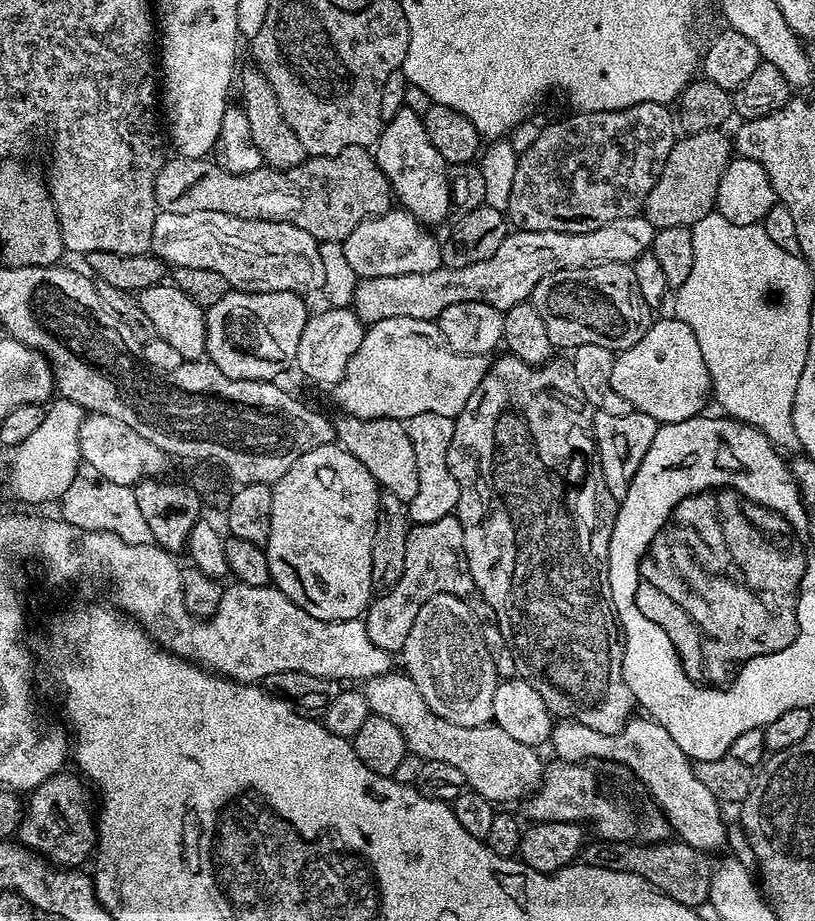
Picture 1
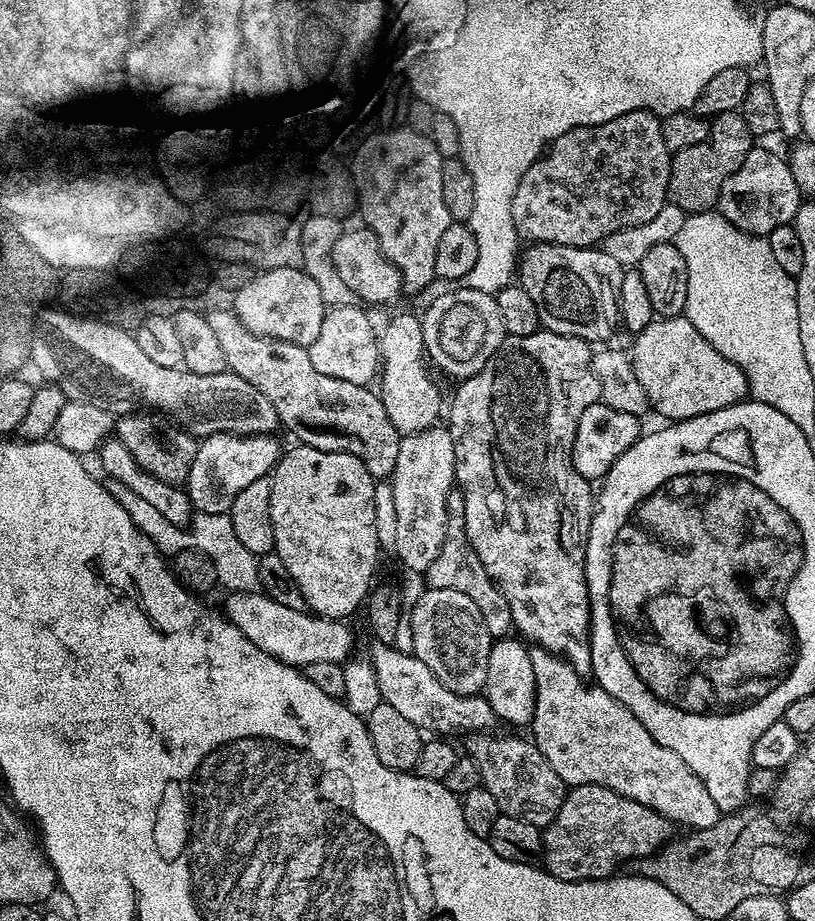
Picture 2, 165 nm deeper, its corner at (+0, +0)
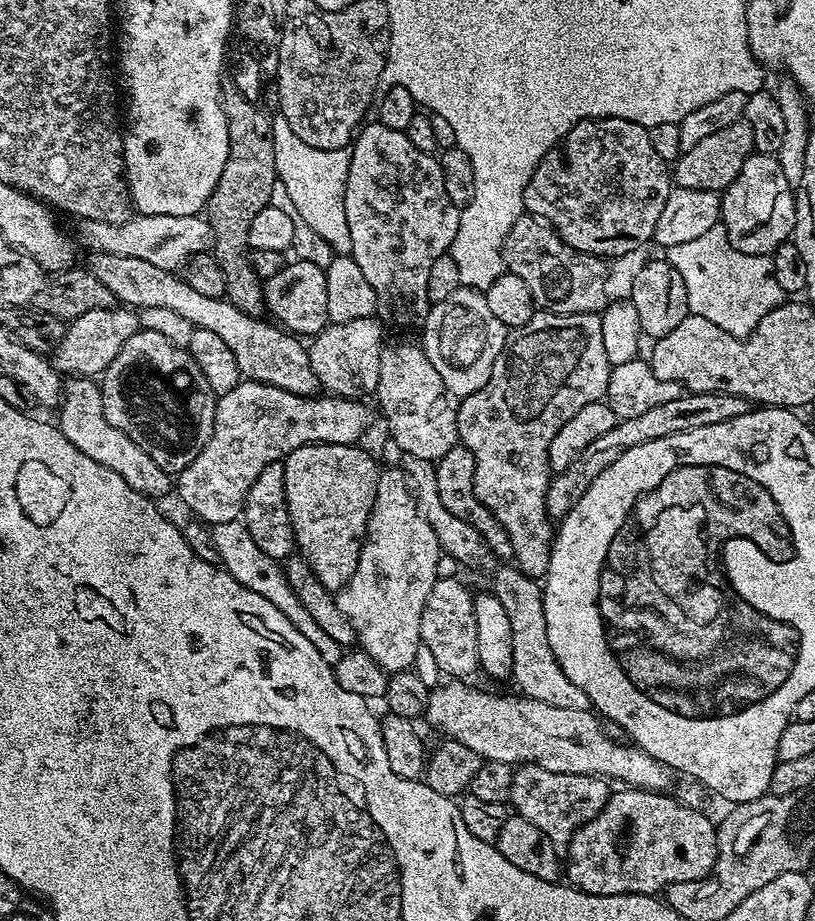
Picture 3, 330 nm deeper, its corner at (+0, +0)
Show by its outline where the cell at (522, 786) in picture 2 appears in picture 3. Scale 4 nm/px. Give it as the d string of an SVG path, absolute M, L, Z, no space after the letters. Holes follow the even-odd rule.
M521 764L513 774L510 804L515 815L526 818L526 822L534 822L557 850L564 850L574 833L606 806L609 795L610 784L603 776L554 774L554 770L542 770L542 766Z

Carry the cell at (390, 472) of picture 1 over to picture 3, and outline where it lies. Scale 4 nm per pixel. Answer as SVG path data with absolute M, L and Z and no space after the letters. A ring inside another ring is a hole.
M92 252L89 257L86 261L88 271L110 289L110 294L114 294L121 305L133 310L150 306L166 307L166 310L175 310L186 318L193 328L218 334L218 338L222 338L222 342L226 342L234 353L234 362L238 362L243 379L278 386L299 396L317 395L320 383L310 366L308 349L293 333L275 323L267 324L267 319L248 316L227 298L206 298L206 294L198 294L198 290L192 289L176 272L162 270L162 266L154 266L143 258L122 258L118 254L105 252Z

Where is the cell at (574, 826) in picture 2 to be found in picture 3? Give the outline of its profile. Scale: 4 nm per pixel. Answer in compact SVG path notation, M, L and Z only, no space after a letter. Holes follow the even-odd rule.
M627 786L613 791L606 806L590 822L583 824L568 842L566 849L566 880L573 888L595 896L638 894L656 896L671 884L694 882L709 876L718 854L717 825L700 808L681 804L675 795L645 792Z

